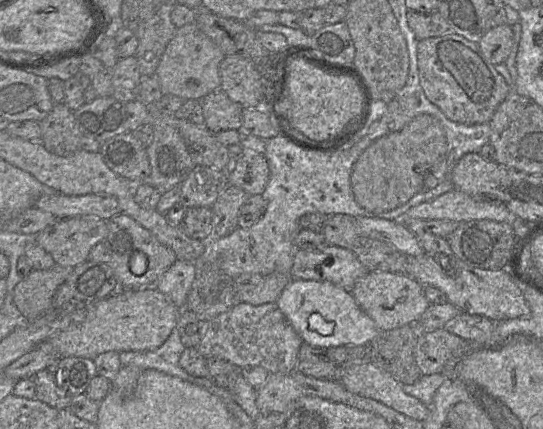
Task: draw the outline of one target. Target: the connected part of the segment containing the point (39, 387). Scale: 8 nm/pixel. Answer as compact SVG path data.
M45 368L33 376L35 398L57 410L68 409L73 395L56 383L53 368Z

